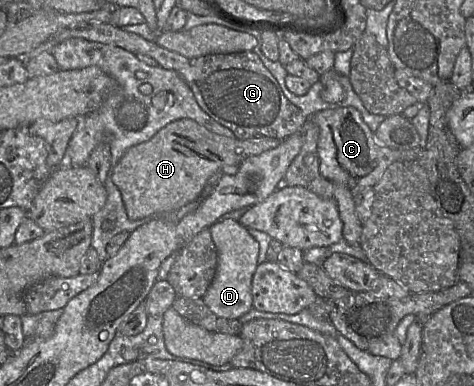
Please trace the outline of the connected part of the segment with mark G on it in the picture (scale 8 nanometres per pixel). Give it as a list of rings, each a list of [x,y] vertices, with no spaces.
[[[98,21],[65,28],[53,36],[50,44],[72,38],[114,45],[135,55],[142,53],[152,57],[164,69],[176,71],[191,88],[201,109],[216,122],[230,129],[238,139],[283,140],[299,132],[308,119],[286,98],[278,81],[253,50],[187,58],[157,45],[155,41],[145,40],[110,23]]]

